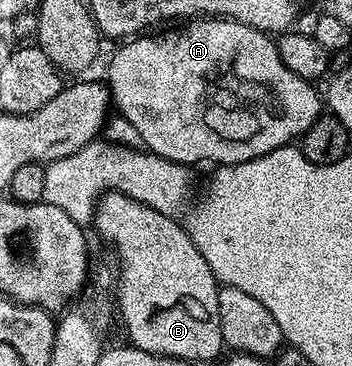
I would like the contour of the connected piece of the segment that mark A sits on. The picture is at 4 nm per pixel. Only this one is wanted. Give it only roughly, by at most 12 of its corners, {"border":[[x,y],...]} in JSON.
{"border":[[221,17],[124,40],[105,84],[150,152],[236,165],[320,90]]}

